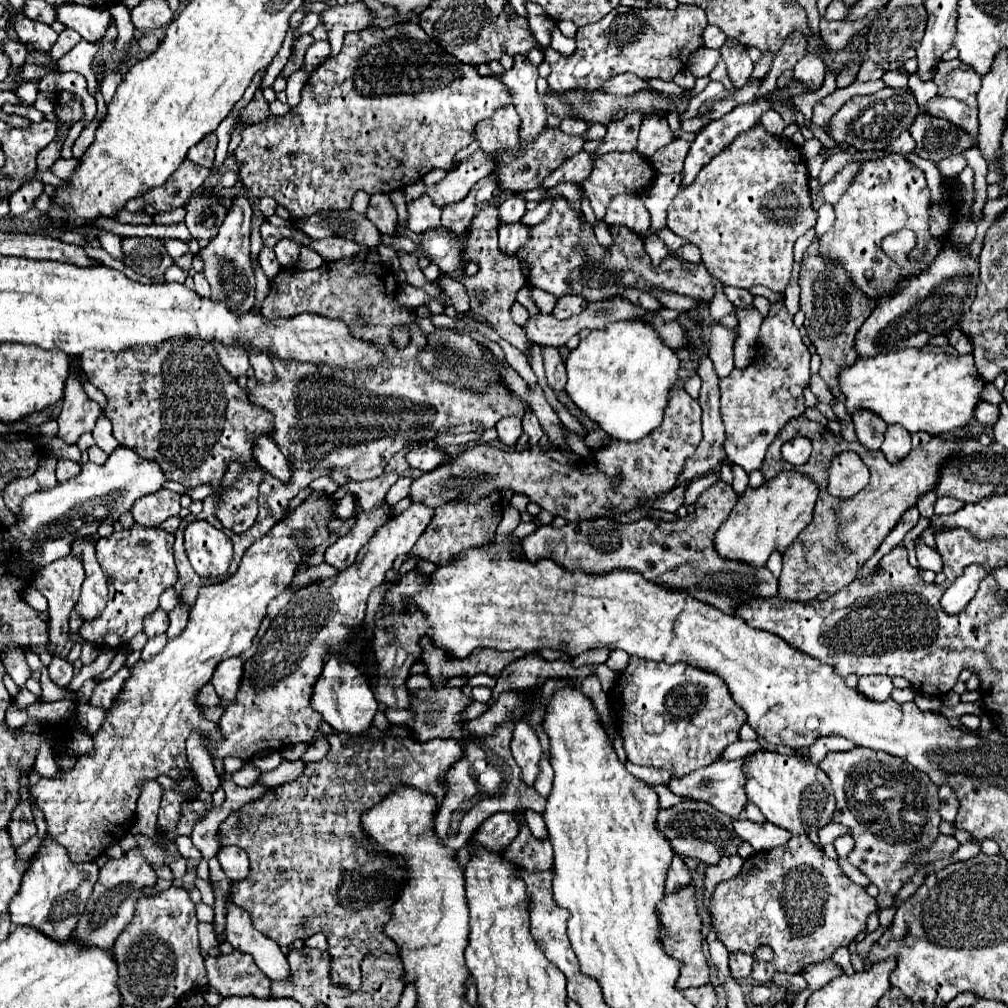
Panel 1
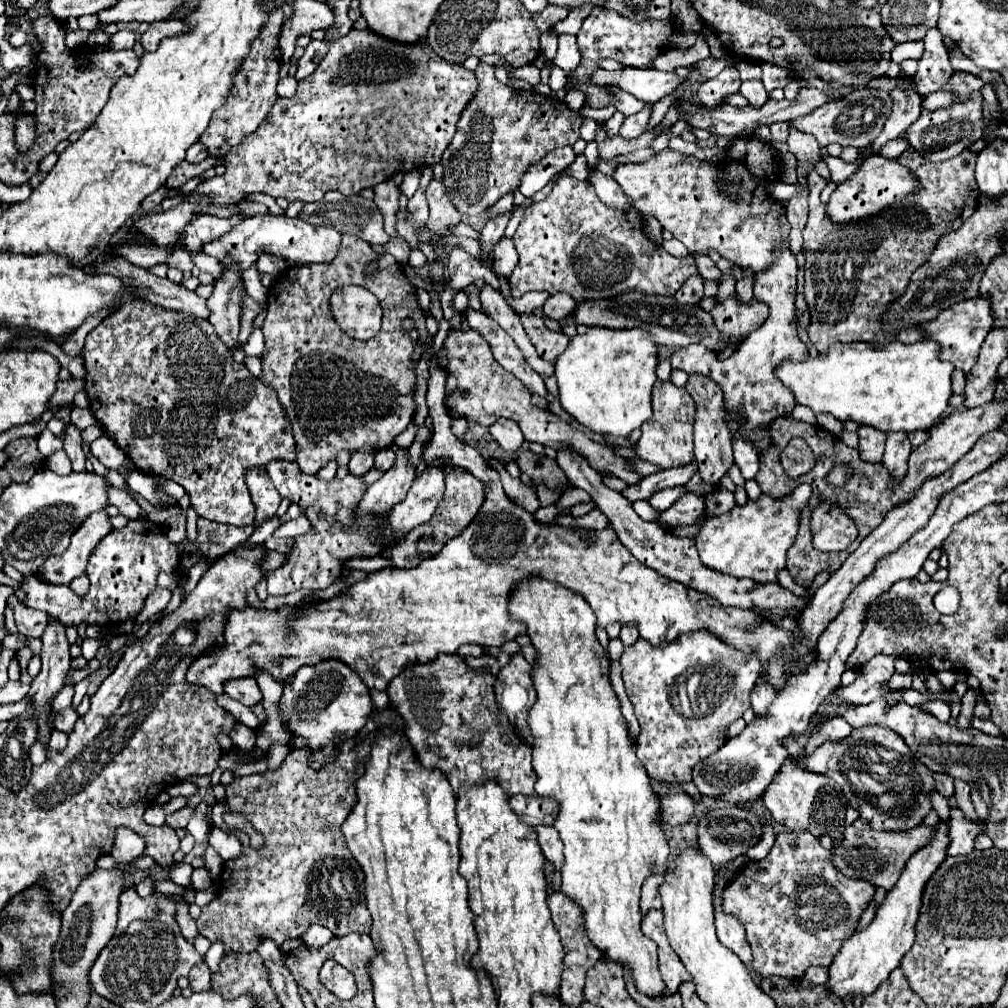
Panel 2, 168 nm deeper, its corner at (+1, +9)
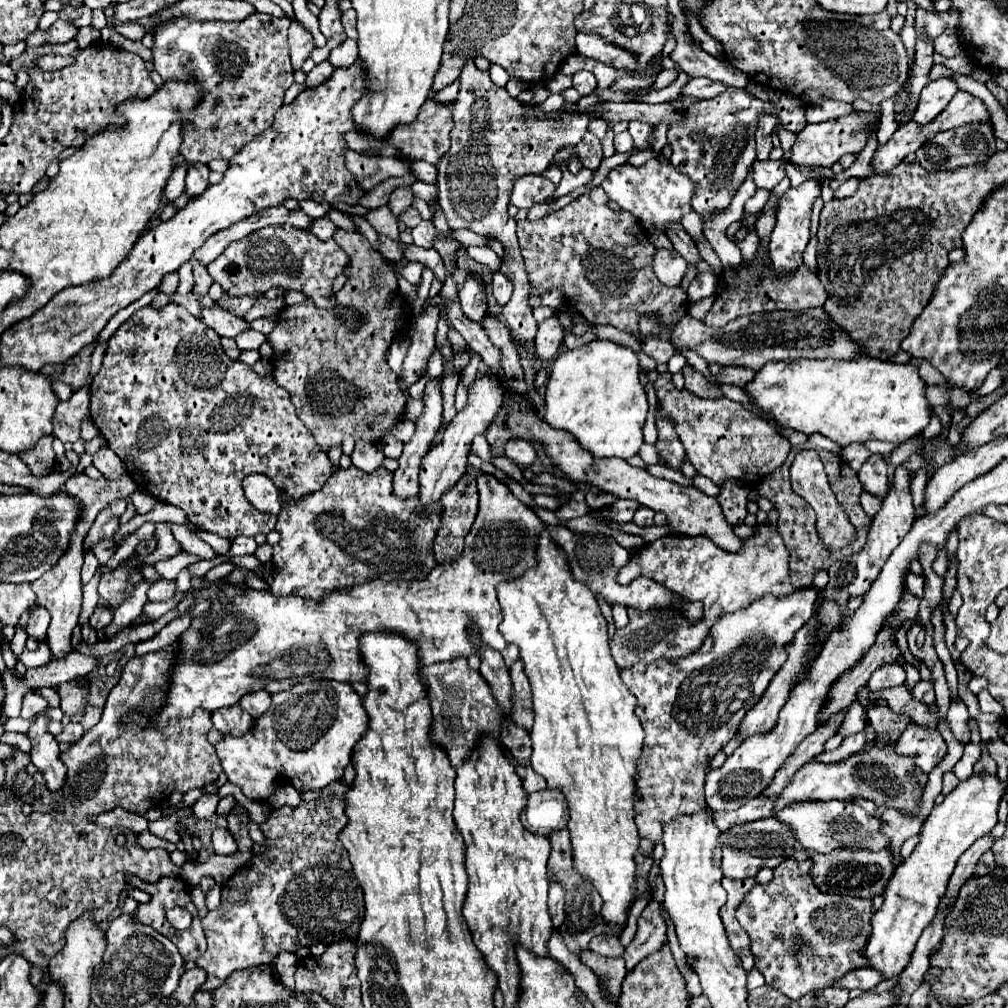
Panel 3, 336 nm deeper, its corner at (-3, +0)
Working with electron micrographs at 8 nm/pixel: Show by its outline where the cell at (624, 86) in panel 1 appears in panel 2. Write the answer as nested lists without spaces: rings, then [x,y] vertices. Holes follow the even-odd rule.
[[[623,67],[619,71],[601,71],[599,77],[593,75],[595,83],[611,83],[619,85],[623,91],[635,95],[637,99],[653,105],[663,99],[667,93],[677,89],[683,83],[675,73],[665,73],[657,69],[641,69],[641,67]]]

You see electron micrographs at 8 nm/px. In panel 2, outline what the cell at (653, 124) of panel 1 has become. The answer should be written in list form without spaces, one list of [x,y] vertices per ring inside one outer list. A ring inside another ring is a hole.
[[[645,105],[639,113],[627,117],[625,123],[623,123],[623,127],[621,127],[621,131],[619,131],[619,135],[623,139],[635,139],[641,133],[645,133],[647,131],[647,125],[649,125],[649,119],[651,119],[651,113],[653,113],[653,107],[651,105]]]

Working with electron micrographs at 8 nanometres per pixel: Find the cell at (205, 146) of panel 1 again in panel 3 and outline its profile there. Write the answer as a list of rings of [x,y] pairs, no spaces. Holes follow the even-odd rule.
[[[193,164],[193,168],[187,172],[187,180],[185,180],[185,194],[193,200],[197,196],[201,196],[205,192],[205,188],[209,186],[209,168],[205,164]]]

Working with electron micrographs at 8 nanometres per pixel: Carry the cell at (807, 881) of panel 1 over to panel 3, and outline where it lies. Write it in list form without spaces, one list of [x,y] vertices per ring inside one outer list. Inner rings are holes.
[[[787,858],[777,866],[773,880],[765,886],[755,884],[737,910],[737,920],[747,930],[751,950],[759,958],[755,962],[757,970],[765,976],[767,986],[791,1000],[825,990],[851,970],[867,968],[863,948],[867,946],[871,916],[875,912],[871,900],[819,892],[807,874],[811,866],[811,860],[797,862]],[[797,940],[803,940],[799,954],[793,950]]]

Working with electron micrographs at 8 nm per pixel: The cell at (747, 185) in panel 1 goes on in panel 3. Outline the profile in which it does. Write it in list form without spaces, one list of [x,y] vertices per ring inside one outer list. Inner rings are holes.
[[[653,158],[639,168],[629,164],[615,166],[603,180],[601,188],[613,202],[617,202],[623,210],[631,212],[645,228],[653,226],[663,230],[667,222],[677,222],[683,214],[691,212],[691,196],[695,184],[689,180],[689,176],[677,172],[669,162],[659,162],[657,158]]]

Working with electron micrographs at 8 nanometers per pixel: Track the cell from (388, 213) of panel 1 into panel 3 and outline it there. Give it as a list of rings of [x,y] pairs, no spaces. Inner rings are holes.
[[[405,186],[405,188],[397,188],[393,194],[391,194],[391,198],[389,198],[389,208],[393,210],[393,214],[395,216],[399,216],[401,212],[405,212],[411,204],[413,204],[413,192],[411,192],[411,188],[409,186]]]

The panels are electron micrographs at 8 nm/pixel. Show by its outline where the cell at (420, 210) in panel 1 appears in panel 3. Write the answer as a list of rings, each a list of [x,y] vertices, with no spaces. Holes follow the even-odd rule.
[[[497,272],[497,274],[493,274],[491,288],[493,288],[493,296],[495,296],[497,304],[499,304],[499,306],[505,306],[507,300],[511,298],[511,292],[513,292],[511,282],[509,282],[501,272]]]

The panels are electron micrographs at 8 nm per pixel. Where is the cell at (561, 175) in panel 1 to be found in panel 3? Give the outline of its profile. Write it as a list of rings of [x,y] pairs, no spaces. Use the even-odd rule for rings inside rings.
[[[521,176],[511,192],[511,204],[519,210],[529,210],[531,206],[547,200],[555,192],[555,188],[557,186],[545,176]]]

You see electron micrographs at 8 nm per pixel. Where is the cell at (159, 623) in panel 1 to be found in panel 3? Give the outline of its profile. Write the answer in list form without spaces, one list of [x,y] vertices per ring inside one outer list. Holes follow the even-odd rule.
[[[163,578],[159,582],[155,582],[149,588],[149,592],[147,592],[147,596],[149,596],[151,602],[169,600],[169,598],[173,598],[173,594],[175,594],[175,582],[173,580],[163,580]]]

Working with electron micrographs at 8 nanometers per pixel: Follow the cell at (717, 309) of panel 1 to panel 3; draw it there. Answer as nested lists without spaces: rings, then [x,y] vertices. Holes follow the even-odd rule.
[[[703,298],[703,300],[691,302],[691,304],[687,306],[687,314],[693,316],[693,318],[697,318],[697,320],[703,320],[703,316],[705,316],[705,312],[711,308],[711,304],[713,304],[713,298]]]

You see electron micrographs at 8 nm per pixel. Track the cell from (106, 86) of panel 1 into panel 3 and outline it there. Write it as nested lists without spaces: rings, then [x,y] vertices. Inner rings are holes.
[[[127,22],[127,24],[117,24],[115,26],[115,30],[121,34],[121,36],[125,36],[125,38],[129,38],[129,40],[141,40],[143,36],[145,36],[145,26],[141,26],[141,24],[137,24],[137,22]]]

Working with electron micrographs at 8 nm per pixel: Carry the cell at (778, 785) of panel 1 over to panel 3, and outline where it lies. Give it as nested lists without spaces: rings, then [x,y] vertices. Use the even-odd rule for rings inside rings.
[[[845,800],[797,802],[797,804],[789,804],[785,810],[777,812],[775,816],[793,828],[799,844],[805,850],[831,852],[831,850],[839,850],[839,848],[867,848],[867,850],[877,852],[877,850],[891,846],[889,838],[879,832],[879,828],[883,826],[881,818],[867,814],[855,802],[845,802]]]

